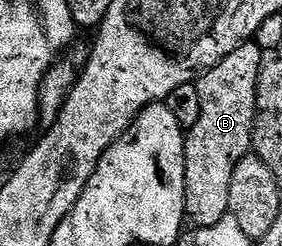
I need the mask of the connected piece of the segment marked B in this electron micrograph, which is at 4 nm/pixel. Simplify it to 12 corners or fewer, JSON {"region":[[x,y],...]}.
{"region":[[241,43],[197,80],[185,132],[186,217],[229,216],[251,154],[264,52]]}

